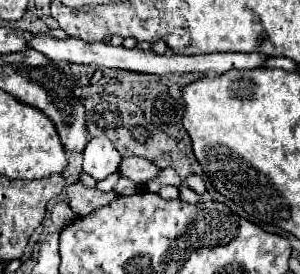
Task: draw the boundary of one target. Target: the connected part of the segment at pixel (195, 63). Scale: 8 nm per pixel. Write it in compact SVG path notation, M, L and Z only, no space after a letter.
M37 35L29 41L29 47L35 51L47 55L53 61L69 61L69 63L83 63L93 67L113 67L113 69L125 69L125 71L137 71L137 73L189 73L189 71L217 71L225 73L229 69L257 69L263 67L265 55L263 53L213 53L213 55L199 55L199 57L181 57L181 55L155 55L153 51L141 51L141 49L125 49L125 47L113 47L111 43L85 43L81 39L69 37L65 41L55 39L51 35Z

